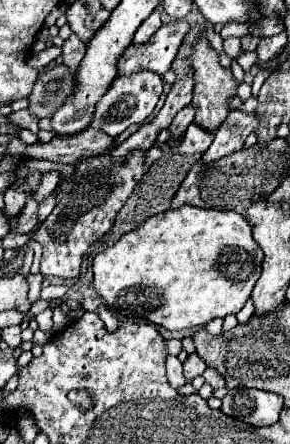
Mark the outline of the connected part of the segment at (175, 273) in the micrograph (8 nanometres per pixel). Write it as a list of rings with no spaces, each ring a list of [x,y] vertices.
[[[183,205],[169,209],[125,233],[113,247],[93,259],[93,287],[119,321],[143,321],[169,331],[203,327],[215,317],[239,313],[261,273],[261,247],[251,237],[251,225],[235,211],[215,211]]]

